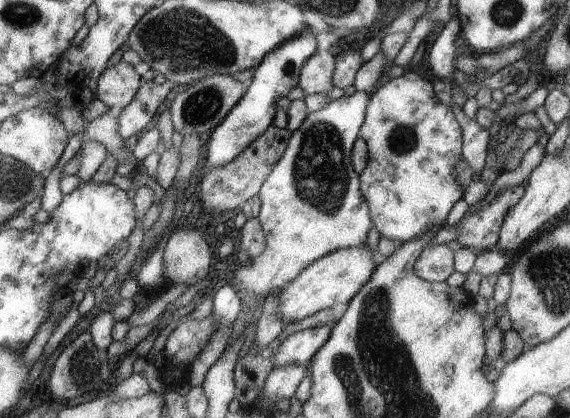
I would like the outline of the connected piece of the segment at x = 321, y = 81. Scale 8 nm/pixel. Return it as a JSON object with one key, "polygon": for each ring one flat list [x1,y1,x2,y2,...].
{"polygon":[[329,50,315,52,301,67,301,75,299,75,297,87,303,91,305,96,329,91,334,86,334,67,335,57]]}

